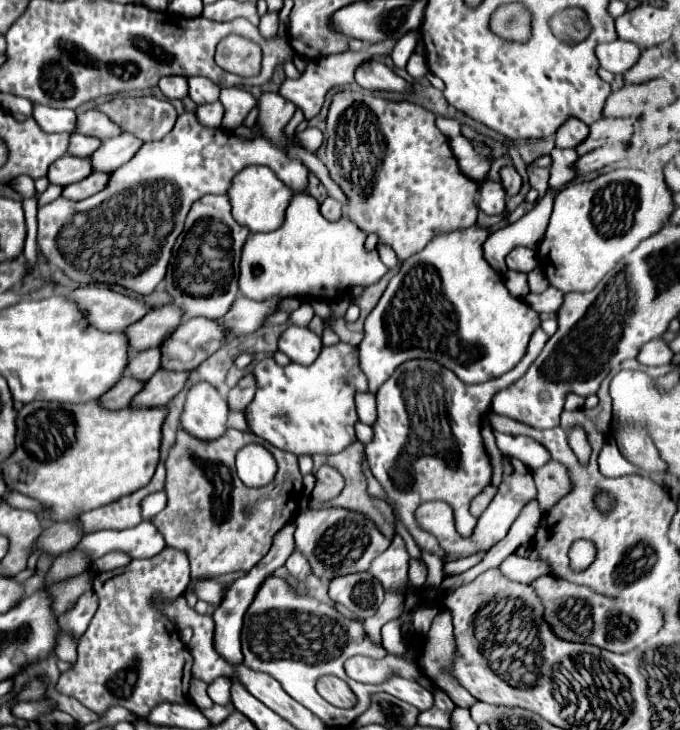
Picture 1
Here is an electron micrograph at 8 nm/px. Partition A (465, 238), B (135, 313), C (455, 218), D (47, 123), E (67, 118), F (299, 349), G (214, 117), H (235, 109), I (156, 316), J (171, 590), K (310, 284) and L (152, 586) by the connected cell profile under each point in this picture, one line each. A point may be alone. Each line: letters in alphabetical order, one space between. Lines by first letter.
A
B
C
D E
F
G
H
I
J L
K

